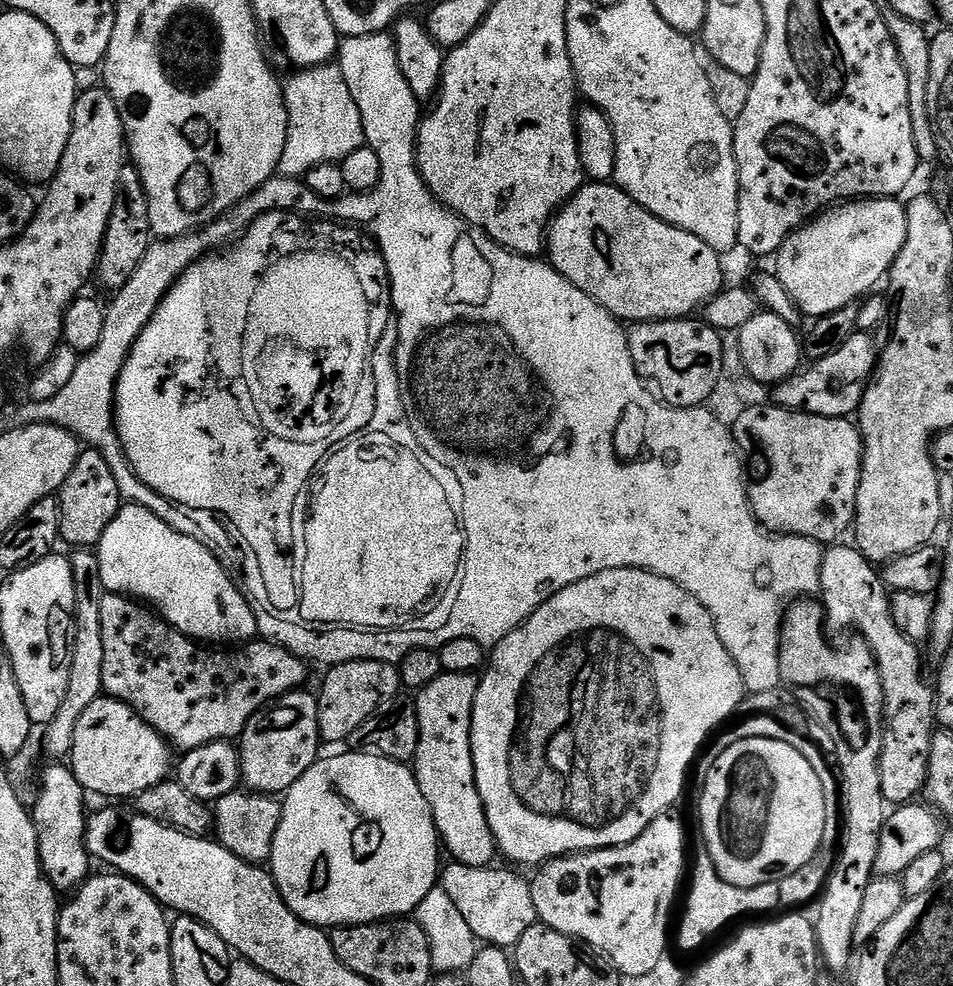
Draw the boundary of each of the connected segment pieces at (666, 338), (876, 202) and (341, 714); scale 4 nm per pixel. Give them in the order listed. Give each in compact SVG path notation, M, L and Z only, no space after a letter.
M700 318L646 320L633 323L627 334L634 366L645 381L654 385L665 404L671 408L698 408L713 399L714 386L718 386L722 374L724 345L723 335L715 328Z
M856 198L821 211L811 222L787 236L784 245L776 251L774 275L782 282L782 286L786 286L790 298L803 310L805 317L828 316L847 304L856 304L873 291L871 288L879 280L881 283L887 277L906 242L908 209L900 202L896 198Z
M351 660L345 664L331 665L325 672L328 673L316 696L320 739L325 745L343 745L354 734L354 730L366 722L366 718L383 708L402 688L399 667L384 660Z

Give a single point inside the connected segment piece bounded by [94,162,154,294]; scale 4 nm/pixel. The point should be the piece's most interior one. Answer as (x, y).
(129, 234)

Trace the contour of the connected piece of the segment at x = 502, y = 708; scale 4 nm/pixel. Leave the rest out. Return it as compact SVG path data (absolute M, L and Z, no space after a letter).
M641 568L602 570L602 574L582 578L582 582L566 586L566 590L558 590L558 594L538 606L538 610L534 610L534 614L530 614L522 626L506 634L506 638L502 638L502 642L491 649L486 671L479 677L479 682L472 707L474 774L499 855L513 860L508 861L513 865L543 866L560 856L597 852L599 848L617 848L634 842L634 838L638 838L638 834L642 834L642 830L646 830L654 818L675 809L672 807L679 802L684 792L688 767L695 762L700 747L702 752L706 741L717 731L715 728L746 700L742 674L734 658L730 658L726 646L722 646L722 638L718 638L718 630L708 611L673 580Z

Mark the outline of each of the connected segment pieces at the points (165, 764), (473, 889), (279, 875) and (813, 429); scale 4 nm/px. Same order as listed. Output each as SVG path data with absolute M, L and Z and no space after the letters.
M104 694L100 699L90 702L90 706L86 706L86 714L82 714L82 718L78 718L78 726L74 726L70 767L85 793L97 792L100 796L135 798L169 779L174 768L174 752L168 741L159 736L133 708Z
M449 863L442 872L442 886L446 894L458 906L462 918L474 930L477 941L481 945L505 950L515 949L518 938L530 930L530 926L538 923L534 910L534 894L532 885L527 879L523 880L511 867L468 868L464 864Z
M344 750L341 756L326 756L317 759L316 763L310 766L310 770L306 770L306 774L302 774L302 778L298 778L298 782L294 782L294 786L288 789L282 800L284 813L280 819L278 834L274 834L270 871L286 906L290 906L292 913L304 923L314 924L325 930L353 928L355 924L374 924L381 920L404 918L415 913L422 898L426 898L426 894L430 894L430 890L437 887L438 877L442 872L440 835L436 833L436 823L430 814L430 806L418 786L415 771L407 763L372 756L368 752Z
M756 402L753 408L748 408L744 413L741 414L740 417L737 418L736 424L733 423L731 425L732 437L736 439L736 447L743 459L746 461L746 476L748 479L748 493L749 500L752 506L752 512L756 515L756 520L763 526L763 528L768 529L770 532L775 532L777 534L783 534L786 536L801 536L802 538L810 538L811 540L815 540L817 544L821 546L831 546L837 541L841 539L840 536L844 531L851 529L853 527L855 518L856 518L856 499L858 498L858 482L860 481L860 462L864 459L864 442L860 438L860 430L859 427L851 419L848 418L826 418L825 416L815 416L814 414L810 414L809 412L802 412L799 410L793 410L790 408L778 408L775 403L767 402L768 404L760 404L764 402Z

